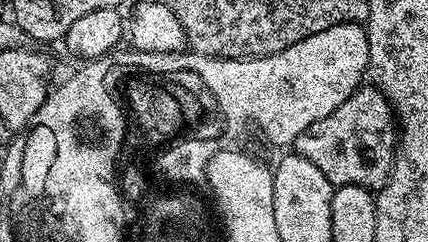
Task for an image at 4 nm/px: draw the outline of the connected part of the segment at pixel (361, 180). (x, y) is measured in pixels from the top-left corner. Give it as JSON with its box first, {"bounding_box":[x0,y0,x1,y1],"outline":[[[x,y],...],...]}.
{"bounding_box":[295,84,398,192],"outline":[[[362,84],[346,102],[339,104],[339,108],[335,108],[335,112],[331,112],[331,116],[323,116],[315,120],[311,128],[307,128],[297,137],[295,153],[311,160],[311,164],[315,164],[315,168],[319,168],[319,172],[323,172],[323,176],[327,176],[327,180],[335,188],[362,186],[376,192],[389,178],[393,167],[393,156],[397,152],[398,133],[397,120],[393,117],[393,110],[387,99],[381,95],[381,91],[376,86]]]}

